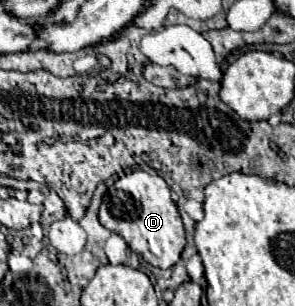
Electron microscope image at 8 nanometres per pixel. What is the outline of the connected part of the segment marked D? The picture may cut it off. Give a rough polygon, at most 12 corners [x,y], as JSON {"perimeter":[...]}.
{"perimeter":[[133,171],[103,197],[99,221],[159,269],[185,249],[169,185]]}

